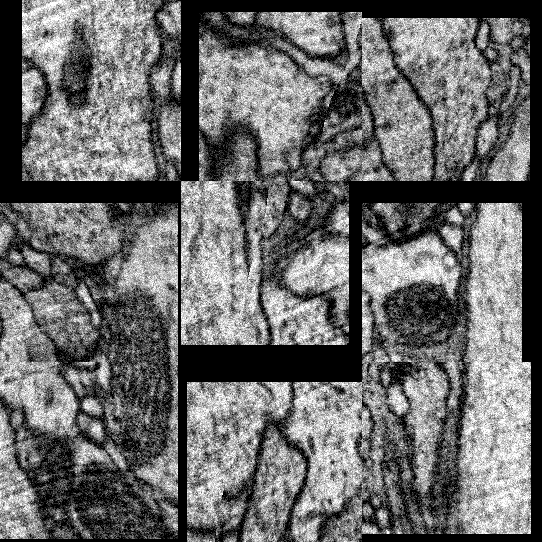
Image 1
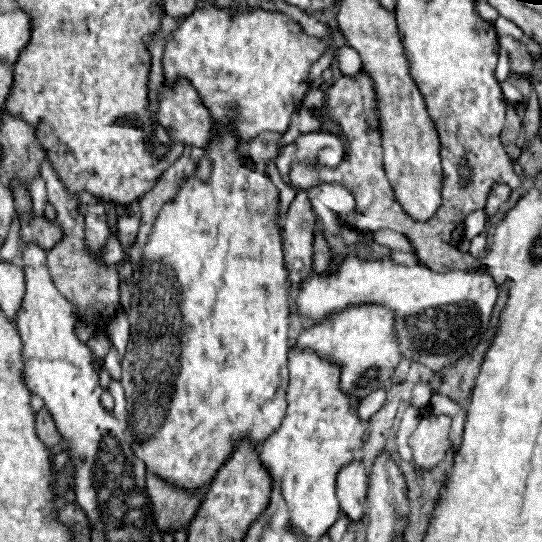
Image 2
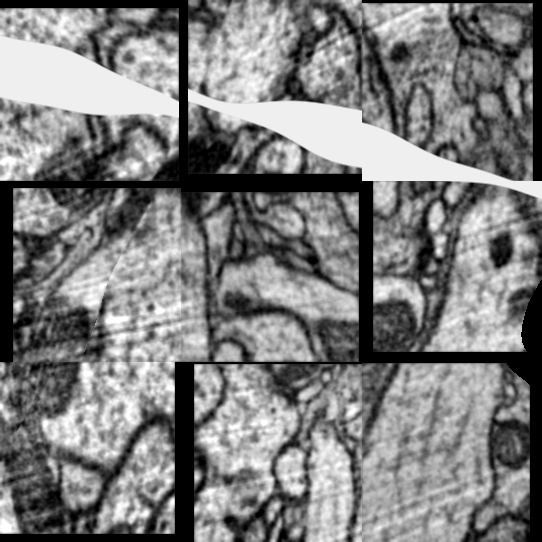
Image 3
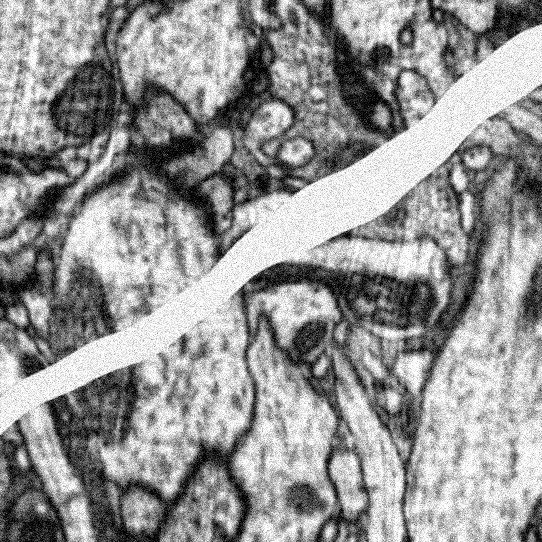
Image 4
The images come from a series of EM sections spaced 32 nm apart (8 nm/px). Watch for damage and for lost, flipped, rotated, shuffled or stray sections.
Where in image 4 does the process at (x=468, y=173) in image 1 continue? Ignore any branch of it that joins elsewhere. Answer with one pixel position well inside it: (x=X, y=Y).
(x=458, y=177)

